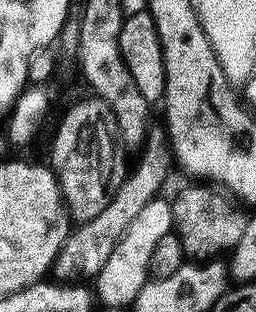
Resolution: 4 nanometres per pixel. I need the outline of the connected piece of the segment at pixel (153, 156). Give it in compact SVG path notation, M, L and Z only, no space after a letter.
M157 126L152 131L152 144L148 144L148 156L143 156L144 164L139 174L125 175L121 185L116 189L111 201L92 220L77 223L69 231L67 240L60 248L50 269L51 275L60 282L88 282L98 275L106 260L118 245L120 237L138 217L138 212L161 190L168 171L174 168L174 157L168 142L167 131Z

